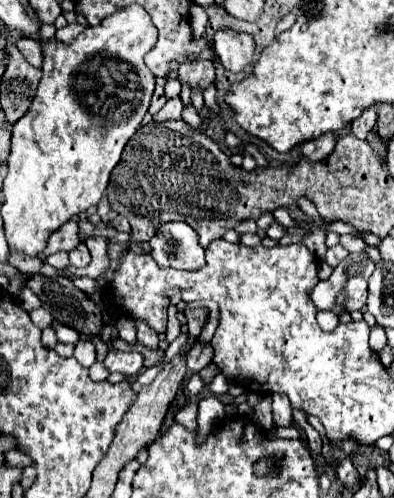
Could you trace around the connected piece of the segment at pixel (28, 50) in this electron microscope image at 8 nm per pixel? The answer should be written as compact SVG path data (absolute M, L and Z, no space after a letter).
M20 37L20 39L16 41L16 49L24 55L24 59L26 59L32 67L40 69L40 65L42 65L42 53L40 53L40 43L38 43L38 41L32 41L30 37Z

